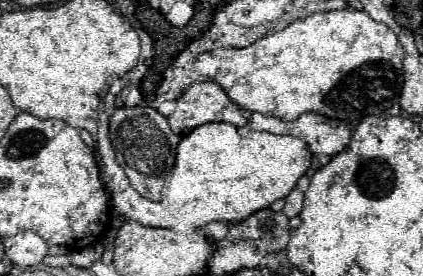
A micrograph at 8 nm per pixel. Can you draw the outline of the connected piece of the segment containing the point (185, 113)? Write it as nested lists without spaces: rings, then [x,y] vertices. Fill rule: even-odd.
[[[197,82],[179,98],[175,114],[169,116],[169,124],[175,134],[185,136],[193,128],[207,122],[247,126],[249,112],[233,102],[217,82]]]

